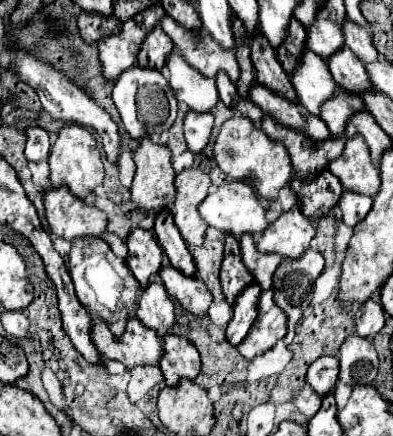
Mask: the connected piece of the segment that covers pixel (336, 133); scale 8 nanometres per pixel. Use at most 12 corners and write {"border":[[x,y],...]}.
{"border":[[338,89],[322,105],[322,121],[334,139],[344,137],[346,123],[368,111],[362,97]]}

